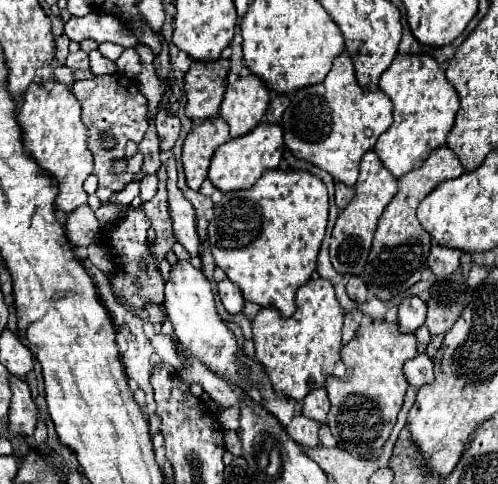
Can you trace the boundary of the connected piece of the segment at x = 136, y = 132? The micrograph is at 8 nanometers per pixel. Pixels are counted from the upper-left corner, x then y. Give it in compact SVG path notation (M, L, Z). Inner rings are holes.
M118 72L118 76L116 76L116 74L104 74L104 76L90 78L90 80L78 80L78 82L74 82L72 92L74 92L74 96L80 100L80 104L82 104L82 122L84 122L84 126L88 126L88 148L92 150L92 156L94 156L94 174L98 176L98 184L100 184L100 186L108 186L108 188L112 188L114 192L120 192L120 190L132 180L132 176L140 170L140 166L142 166L142 154L136 152L134 156L128 158L128 156L126 156L126 144L128 144L128 142L140 144L142 138L144 138L144 134L146 134L146 128L148 128L148 122L146 122L146 100L144 100L144 96L142 96L140 90L138 90L136 80L132 80L132 78L128 78L128 76L120 74L120 72ZM100 130L112 132L112 136L116 138L116 148L114 148L114 150L104 150L104 148L100 148L100 140L98 140L98 132L100 132ZM114 160L126 160L124 186L114 186L114 182L118 182L118 176L114 176L114 172L112 172L112 162L114 162Z

